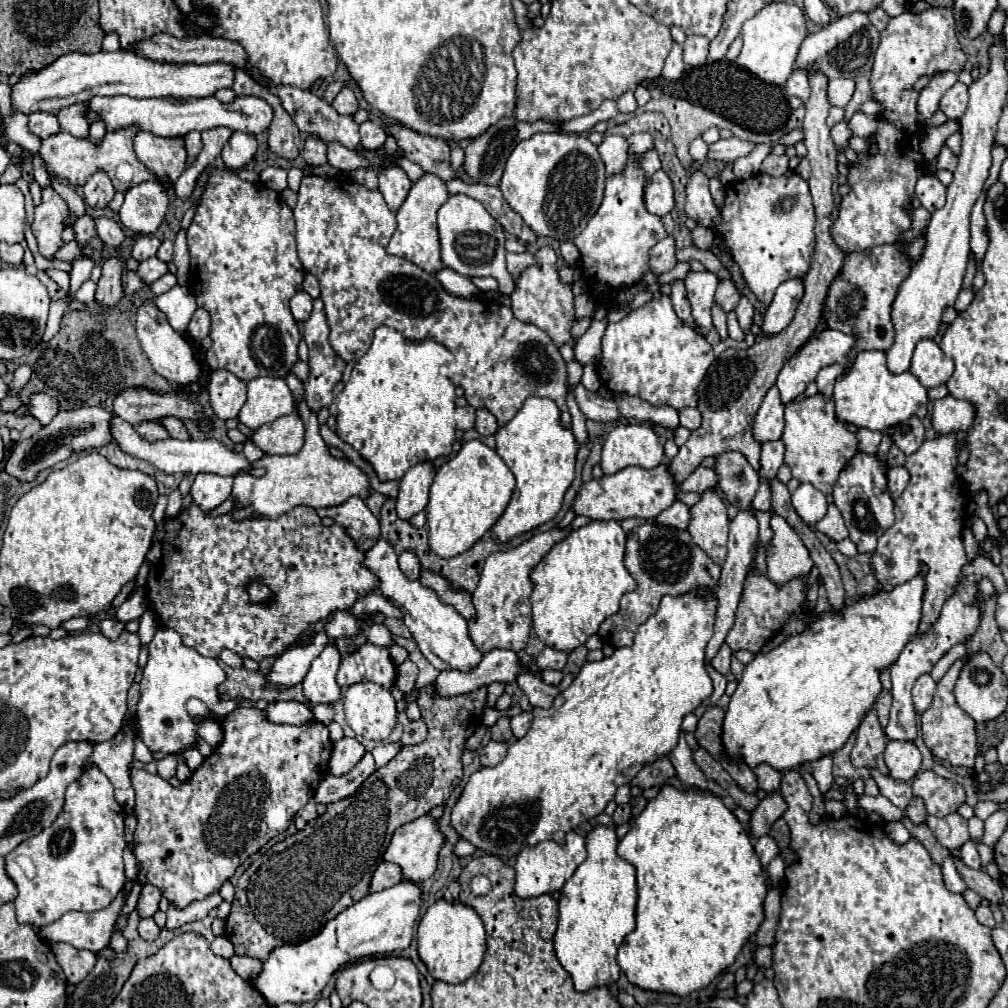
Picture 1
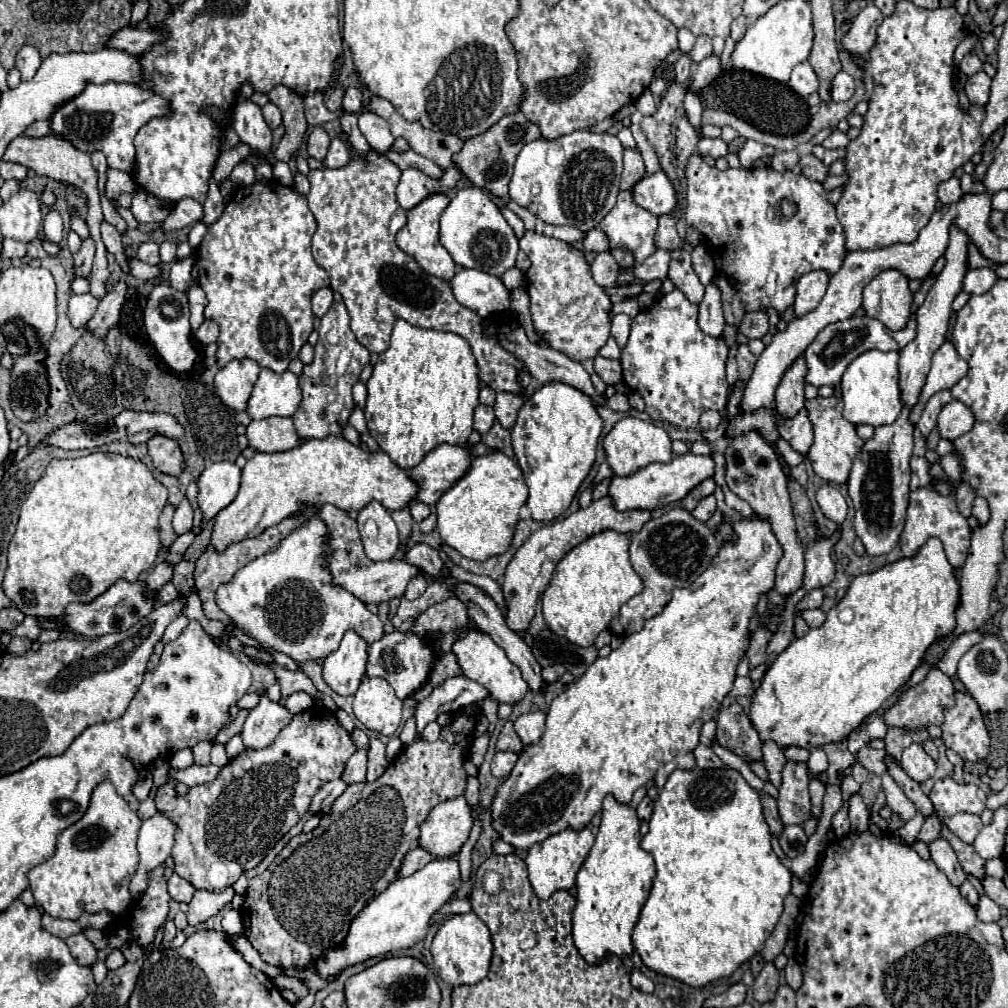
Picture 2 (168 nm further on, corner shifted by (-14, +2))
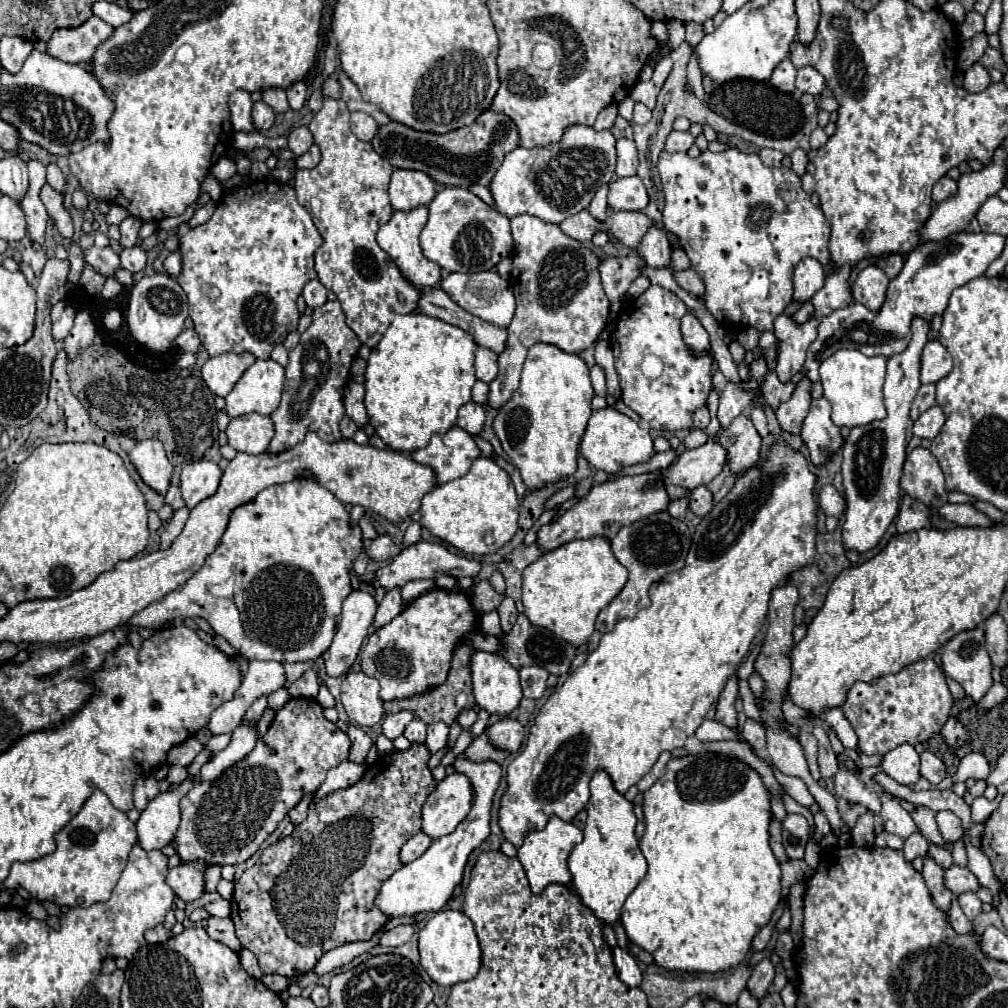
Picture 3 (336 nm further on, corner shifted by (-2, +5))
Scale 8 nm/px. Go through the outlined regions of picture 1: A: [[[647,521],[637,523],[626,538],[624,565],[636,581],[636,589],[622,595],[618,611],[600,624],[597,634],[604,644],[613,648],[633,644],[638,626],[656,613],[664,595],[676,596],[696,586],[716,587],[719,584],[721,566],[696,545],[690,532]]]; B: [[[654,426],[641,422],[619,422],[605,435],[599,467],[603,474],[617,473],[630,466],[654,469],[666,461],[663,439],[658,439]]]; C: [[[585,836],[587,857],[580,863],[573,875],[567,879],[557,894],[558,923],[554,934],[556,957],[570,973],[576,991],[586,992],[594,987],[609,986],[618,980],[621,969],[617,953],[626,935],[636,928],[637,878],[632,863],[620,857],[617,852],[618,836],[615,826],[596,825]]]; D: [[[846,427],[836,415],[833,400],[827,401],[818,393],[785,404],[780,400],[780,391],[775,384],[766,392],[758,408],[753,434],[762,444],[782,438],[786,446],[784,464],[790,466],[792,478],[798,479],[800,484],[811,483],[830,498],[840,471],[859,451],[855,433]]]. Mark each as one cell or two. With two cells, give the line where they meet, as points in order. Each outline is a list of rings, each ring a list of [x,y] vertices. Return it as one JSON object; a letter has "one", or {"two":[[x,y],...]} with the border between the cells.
{"A":"one","B":"one","C":"one","D":{"two":[[785,404],[784,421],[782,437]]}}

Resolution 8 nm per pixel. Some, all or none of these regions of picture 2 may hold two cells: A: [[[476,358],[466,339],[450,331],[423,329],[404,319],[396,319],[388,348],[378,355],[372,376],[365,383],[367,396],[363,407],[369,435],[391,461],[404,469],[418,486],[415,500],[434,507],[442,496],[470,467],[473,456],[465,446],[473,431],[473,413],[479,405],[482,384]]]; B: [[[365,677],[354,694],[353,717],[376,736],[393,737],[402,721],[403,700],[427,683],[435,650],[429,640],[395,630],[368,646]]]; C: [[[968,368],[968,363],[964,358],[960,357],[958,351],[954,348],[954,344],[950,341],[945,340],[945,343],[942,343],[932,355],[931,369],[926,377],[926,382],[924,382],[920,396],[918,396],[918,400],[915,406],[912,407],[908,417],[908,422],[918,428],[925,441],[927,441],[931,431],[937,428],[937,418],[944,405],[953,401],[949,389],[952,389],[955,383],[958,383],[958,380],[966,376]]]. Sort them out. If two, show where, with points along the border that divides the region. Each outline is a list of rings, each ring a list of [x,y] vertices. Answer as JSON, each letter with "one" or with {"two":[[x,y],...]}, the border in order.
{"A":{"two":[[464,447],[444,442],[432,449],[408,473]]},"B":{"two":[[365,676],[383,678],[393,691],[403,699]]},"C":{"two":[[948,389],[938,390],[925,403],[915,426]]}}

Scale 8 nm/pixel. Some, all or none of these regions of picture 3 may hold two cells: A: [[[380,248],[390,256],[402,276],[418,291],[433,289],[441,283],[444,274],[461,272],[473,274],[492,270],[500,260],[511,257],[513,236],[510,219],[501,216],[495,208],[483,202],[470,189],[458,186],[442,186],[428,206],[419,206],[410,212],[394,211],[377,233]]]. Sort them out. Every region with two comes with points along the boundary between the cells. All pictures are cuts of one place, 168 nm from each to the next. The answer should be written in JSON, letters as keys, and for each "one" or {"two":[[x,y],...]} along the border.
{"A":{"two":[[427,206],[427,219],[419,234],[418,242],[421,252],[433,261],[442,272]]}}

